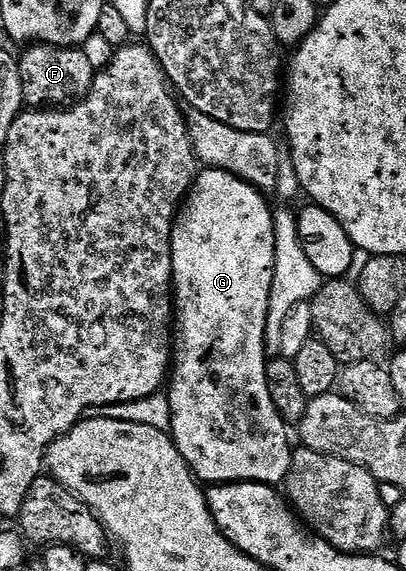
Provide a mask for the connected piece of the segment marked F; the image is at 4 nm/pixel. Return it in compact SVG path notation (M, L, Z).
M31 43L24 53L18 54L23 99L31 107L66 107L76 101L82 101L91 89L96 75L93 63L83 53L82 48L66 45L45 45Z

